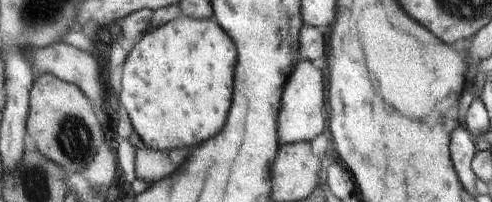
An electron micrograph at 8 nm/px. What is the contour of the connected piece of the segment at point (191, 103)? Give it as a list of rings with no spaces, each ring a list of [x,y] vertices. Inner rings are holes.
[[[177,17],[173,22],[149,30],[136,40],[134,48],[126,56],[122,72],[122,90],[119,99],[121,107],[127,110],[134,131],[145,147],[159,152],[195,146],[221,132],[231,108],[233,94],[233,70],[237,62],[235,44],[213,20],[193,20],[191,17]]]

